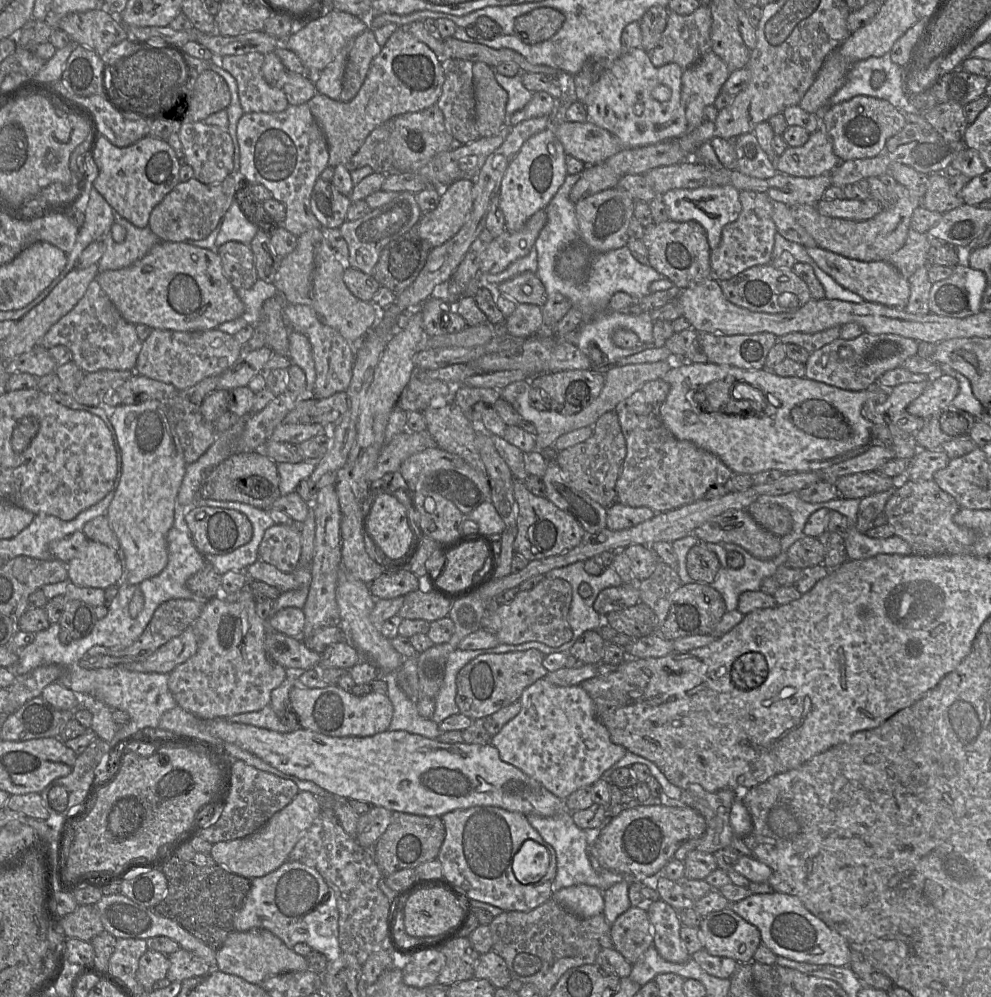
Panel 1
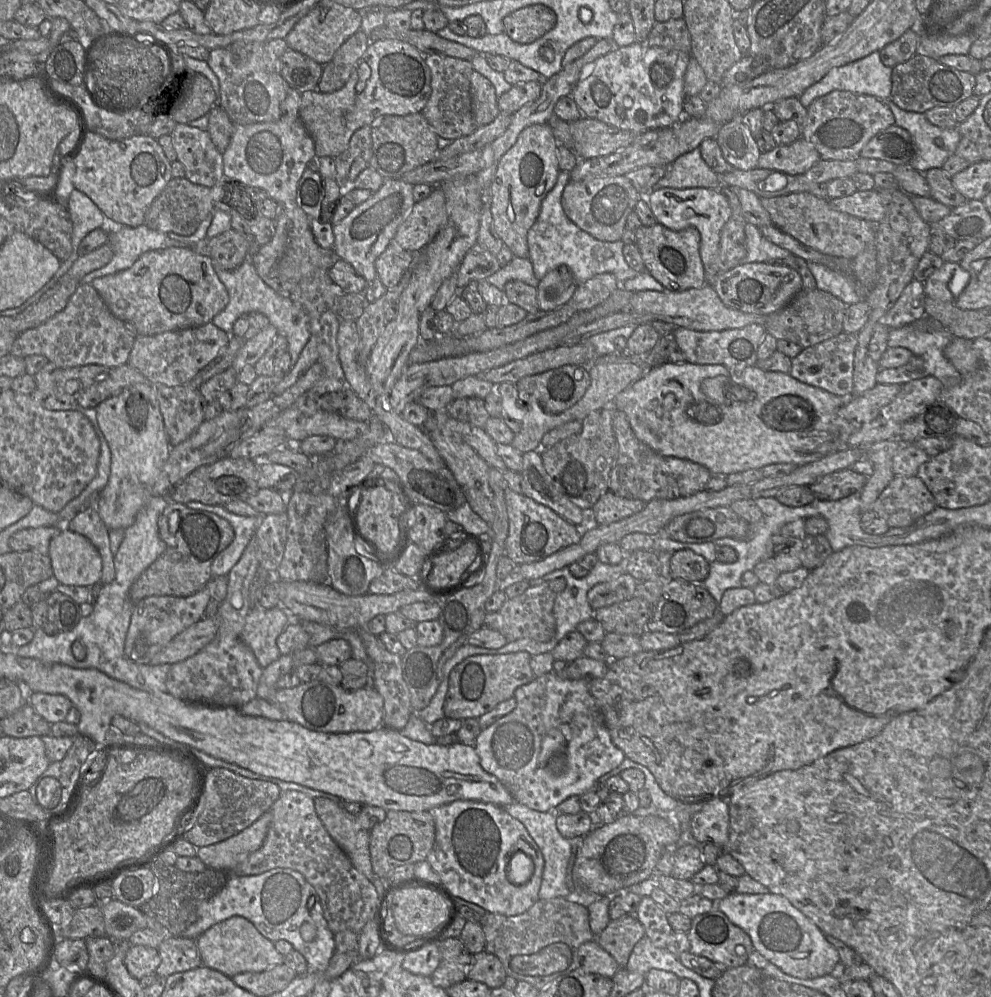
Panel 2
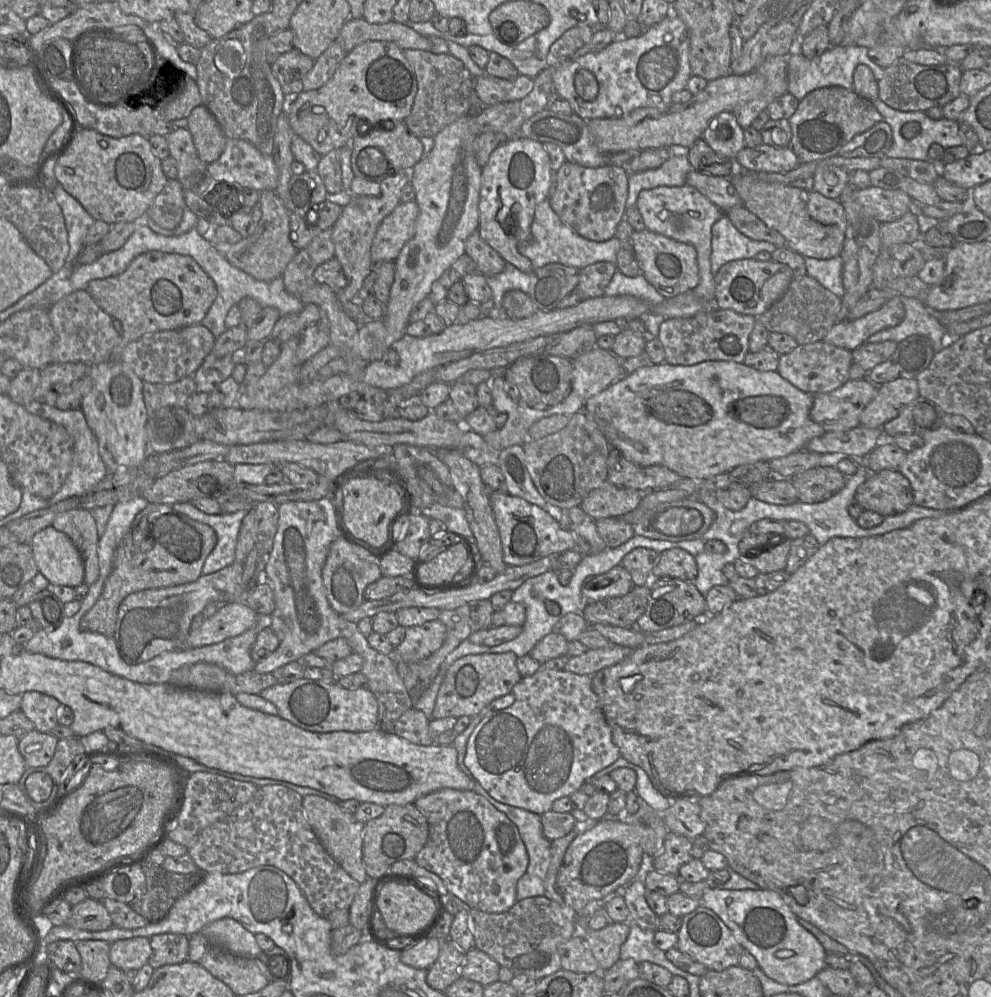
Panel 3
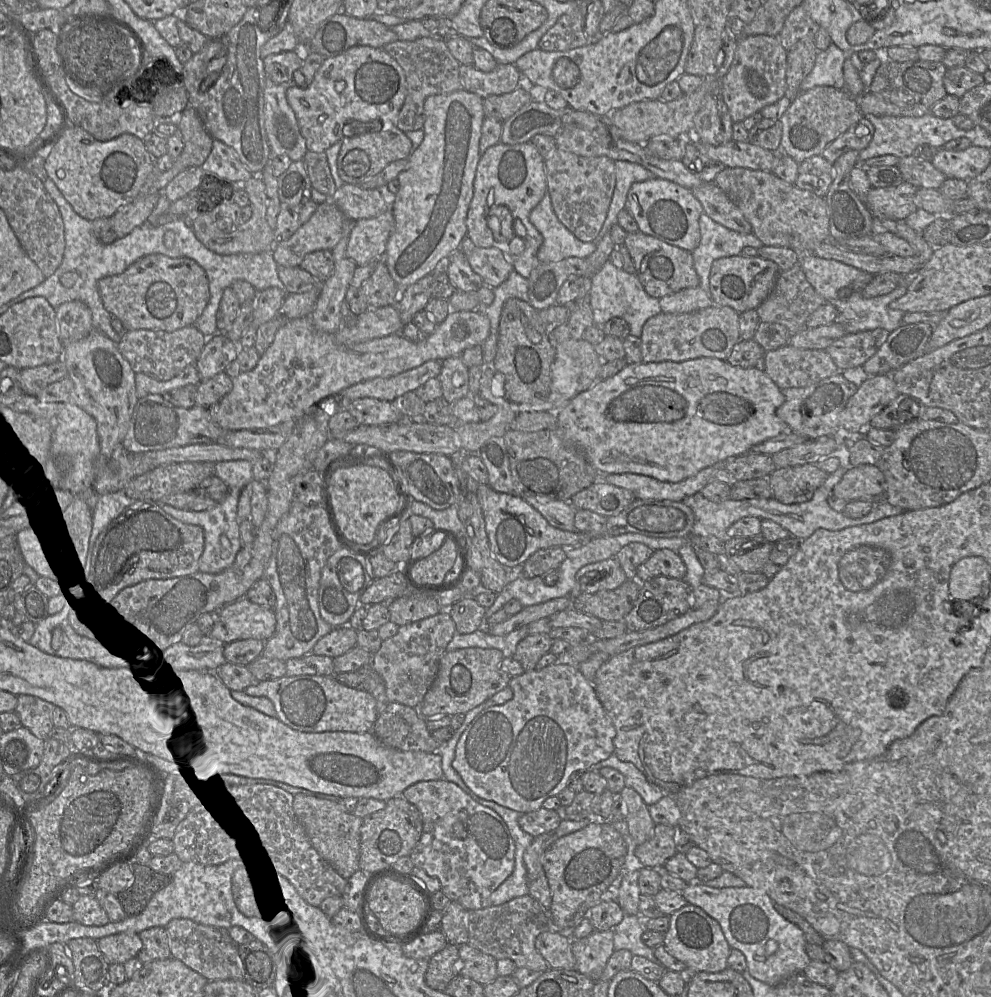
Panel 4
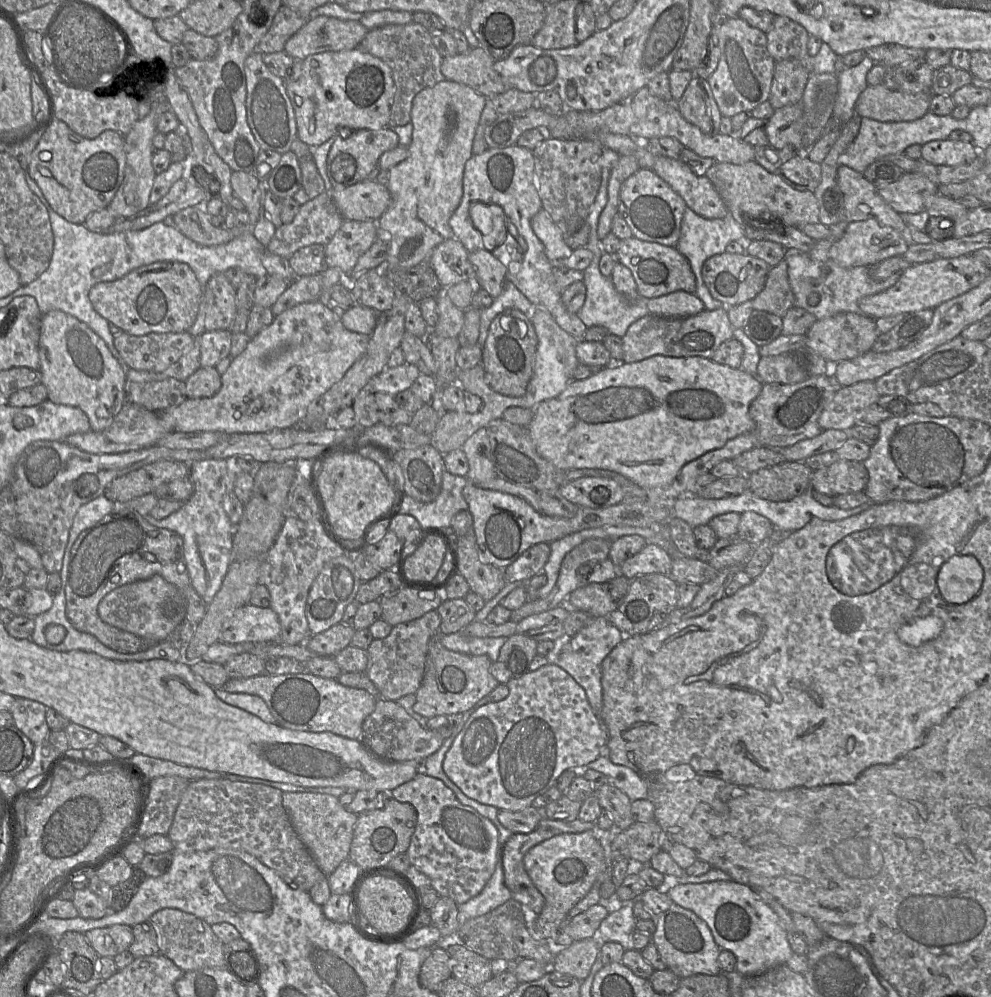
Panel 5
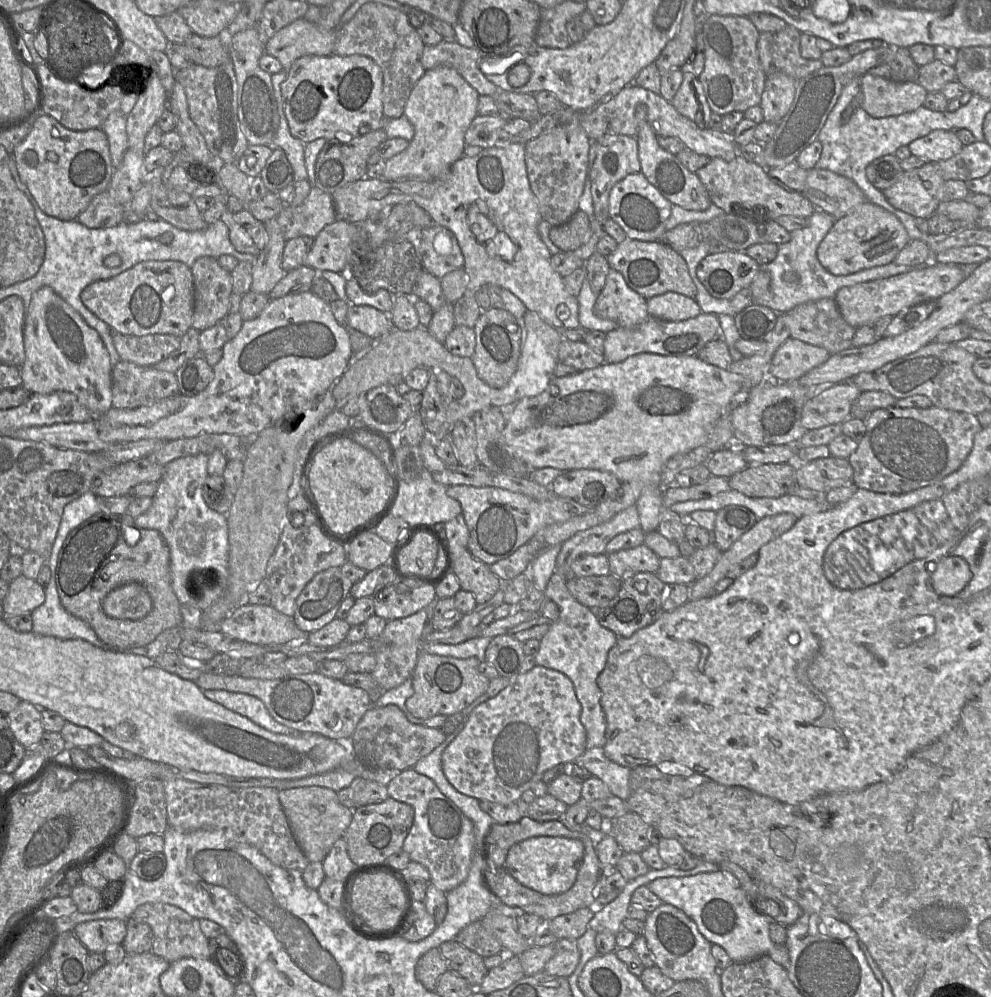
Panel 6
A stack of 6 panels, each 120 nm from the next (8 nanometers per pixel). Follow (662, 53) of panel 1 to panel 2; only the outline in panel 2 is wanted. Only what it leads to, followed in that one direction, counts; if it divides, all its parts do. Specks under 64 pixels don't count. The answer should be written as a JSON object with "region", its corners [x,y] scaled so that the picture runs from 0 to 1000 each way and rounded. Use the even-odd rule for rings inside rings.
{"region":[[[689,18],[662,22],[652,43],[658,47],[697,54],[697,36]]]}

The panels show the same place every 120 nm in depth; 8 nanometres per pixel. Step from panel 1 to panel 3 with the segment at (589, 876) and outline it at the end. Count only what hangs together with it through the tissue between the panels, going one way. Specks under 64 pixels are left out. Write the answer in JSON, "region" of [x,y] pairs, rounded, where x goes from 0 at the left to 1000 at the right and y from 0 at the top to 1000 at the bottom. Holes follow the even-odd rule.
{"region":[[[494,797],[490,801],[522,828],[532,852],[534,867],[530,877],[522,885],[522,904],[539,899],[549,899],[550,881],[556,863],[556,844],[548,836],[546,818],[504,804]]]}

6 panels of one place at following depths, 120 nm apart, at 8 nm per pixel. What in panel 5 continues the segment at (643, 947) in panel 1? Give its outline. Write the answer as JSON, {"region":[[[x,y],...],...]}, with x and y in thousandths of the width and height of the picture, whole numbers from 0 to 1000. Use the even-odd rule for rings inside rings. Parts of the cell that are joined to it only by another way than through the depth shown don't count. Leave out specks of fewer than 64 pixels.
{"region":[[[598,941],[579,944],[570,951],[561,951],[555,973],[573,977],[588,984],[604,958],[605,947]]]}

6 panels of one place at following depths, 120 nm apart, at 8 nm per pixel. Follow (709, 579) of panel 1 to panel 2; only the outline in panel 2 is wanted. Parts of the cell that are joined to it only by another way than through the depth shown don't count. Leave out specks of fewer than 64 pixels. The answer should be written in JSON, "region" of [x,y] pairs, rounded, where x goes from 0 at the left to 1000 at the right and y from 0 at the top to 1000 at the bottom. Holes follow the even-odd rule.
{"region":[[[696,551],[681,553],[676,561],[676,580],[708,585],[714,578],[716,564]]]}

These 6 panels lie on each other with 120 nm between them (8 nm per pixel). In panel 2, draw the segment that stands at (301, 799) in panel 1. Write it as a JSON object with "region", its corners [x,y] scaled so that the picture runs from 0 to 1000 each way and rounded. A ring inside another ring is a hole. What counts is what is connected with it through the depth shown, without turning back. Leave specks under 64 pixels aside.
{"region":[[[270,813],[238,838],[211,849],[201,850],[199,859],[210,871],[232,874],[264,849],[273,823],[274,816]]]}

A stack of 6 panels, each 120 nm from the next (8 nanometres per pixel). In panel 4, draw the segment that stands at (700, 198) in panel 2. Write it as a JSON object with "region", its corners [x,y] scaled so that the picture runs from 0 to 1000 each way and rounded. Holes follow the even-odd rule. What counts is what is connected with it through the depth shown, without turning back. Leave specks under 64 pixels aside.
{"region":[[[663,178],[640,184],[634,193],[632,211],[650,235],[696,253],[706,244],[705,218],[710,214],[709,207],[696,190],[683,184]],[[706,287],[689,290],[665,301],[667,312],[678,315],[698,314],[720,306],[717,296]]]}

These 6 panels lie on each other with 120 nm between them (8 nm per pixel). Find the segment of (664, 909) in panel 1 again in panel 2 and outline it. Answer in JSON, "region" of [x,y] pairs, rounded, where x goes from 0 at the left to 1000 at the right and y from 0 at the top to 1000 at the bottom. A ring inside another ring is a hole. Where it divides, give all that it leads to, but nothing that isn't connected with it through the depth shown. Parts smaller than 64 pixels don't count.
{"region":[[[648,899],[641,919],[651,932],[651,938],[665,951],[672,951],[679,932],[674,926],[674,917],[655,899]]]}

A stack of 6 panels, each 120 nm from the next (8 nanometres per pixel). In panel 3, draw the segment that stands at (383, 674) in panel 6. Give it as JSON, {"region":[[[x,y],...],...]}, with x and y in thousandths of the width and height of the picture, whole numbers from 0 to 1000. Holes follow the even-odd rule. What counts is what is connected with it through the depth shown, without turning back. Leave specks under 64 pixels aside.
{"region":[[[440,622],[410,630],[407,643],[392,656],[401,669],[402,664],[422,663],[442,652],[450,638],[449,627]]]}

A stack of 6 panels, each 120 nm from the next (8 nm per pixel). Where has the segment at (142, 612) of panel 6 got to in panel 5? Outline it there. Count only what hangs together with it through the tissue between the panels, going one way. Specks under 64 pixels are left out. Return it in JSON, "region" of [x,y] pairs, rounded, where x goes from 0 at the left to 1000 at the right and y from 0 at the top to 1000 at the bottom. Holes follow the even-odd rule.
{"region":[[[156,577],[110,594],[100,605],[99,616],[106,625],[157,646],[166,643],[186,624],[189,603],[182,591]]]}

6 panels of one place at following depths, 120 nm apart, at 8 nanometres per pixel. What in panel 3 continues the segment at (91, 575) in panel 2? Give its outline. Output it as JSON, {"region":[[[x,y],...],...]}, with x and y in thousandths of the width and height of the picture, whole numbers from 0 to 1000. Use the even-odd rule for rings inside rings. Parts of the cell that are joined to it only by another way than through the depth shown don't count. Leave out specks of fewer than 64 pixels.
{"region":[[[52,528],[37,534],[30,543],[38,572],[51,586],[78,589],[85,584],[85,566],[73,542]]]}

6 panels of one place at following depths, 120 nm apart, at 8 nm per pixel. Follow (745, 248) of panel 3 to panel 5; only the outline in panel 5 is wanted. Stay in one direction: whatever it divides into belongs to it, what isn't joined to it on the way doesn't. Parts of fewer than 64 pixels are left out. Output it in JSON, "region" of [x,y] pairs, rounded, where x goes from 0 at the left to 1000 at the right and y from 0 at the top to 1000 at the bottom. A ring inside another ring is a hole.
{"region":[[[694,208],[692,209],[688,219],[686,239],[681,248],[696,263],[698,272],[702,278],[701,295],[709,302],[712,311],[721,311],[733,307],[728,302],[718,298],[708,278],[708,267],[713,260],[733,253],[733,248],[737,243],[755,244],[751,228],[738,215],[730,219],[713,220],[699,213]]]}

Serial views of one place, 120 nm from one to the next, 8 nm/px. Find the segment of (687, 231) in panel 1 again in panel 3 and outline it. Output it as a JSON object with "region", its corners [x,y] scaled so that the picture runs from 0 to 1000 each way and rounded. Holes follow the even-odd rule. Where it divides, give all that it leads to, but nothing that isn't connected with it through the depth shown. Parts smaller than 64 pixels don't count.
{"region":[[[653,230],[638,234],[640,257],[647,275],[670,298],[698,292],[706,283],[703,252],[695,244],[686,243]]]}

